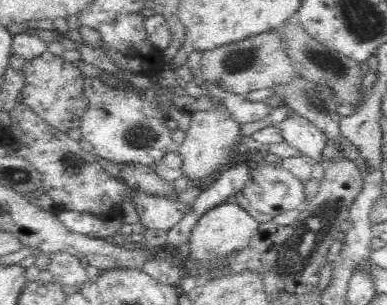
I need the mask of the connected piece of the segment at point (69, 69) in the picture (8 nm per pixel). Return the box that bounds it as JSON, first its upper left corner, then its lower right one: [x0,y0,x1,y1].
[20,50,87,135]

